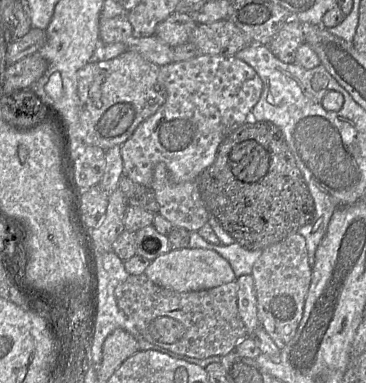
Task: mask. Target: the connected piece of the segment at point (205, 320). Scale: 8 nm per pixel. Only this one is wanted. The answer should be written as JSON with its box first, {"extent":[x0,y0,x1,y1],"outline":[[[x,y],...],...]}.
{"extent":[115,273,247,357],"outline":[[[144,273],[129,275],[115,289],[118,308],[148,342],[189,357],[225,356],[247,336],[237,306],[237,282],[179,293],[154,284]]]}

